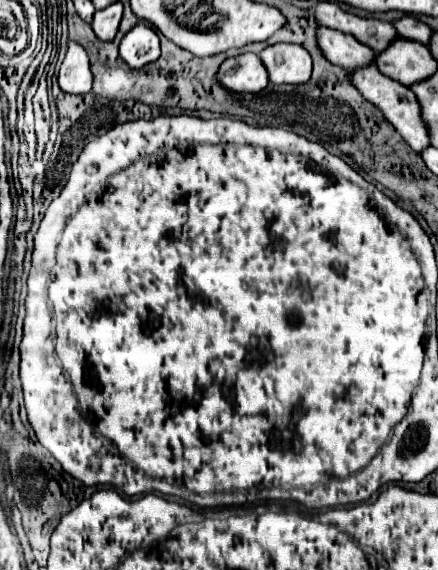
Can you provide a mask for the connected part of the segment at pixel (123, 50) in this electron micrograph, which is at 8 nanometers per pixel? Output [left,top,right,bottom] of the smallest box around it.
[120,22,160,68]

